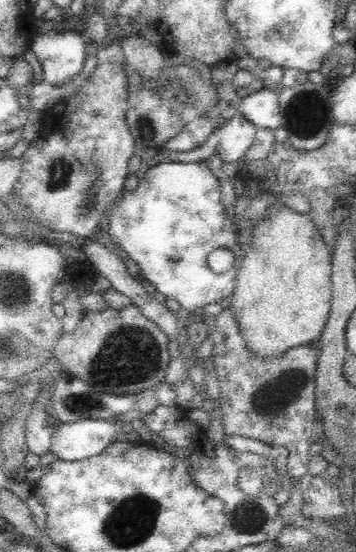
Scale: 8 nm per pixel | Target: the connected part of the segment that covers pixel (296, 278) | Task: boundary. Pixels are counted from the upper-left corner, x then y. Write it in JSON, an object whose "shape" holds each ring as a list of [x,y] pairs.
{"shape":[[[295,210],[259,218],[251,231],[253,239],[227,303],[248,351],[259,359],[271,359],[319,339],[330,314],[332,255],[313,220]]]}

